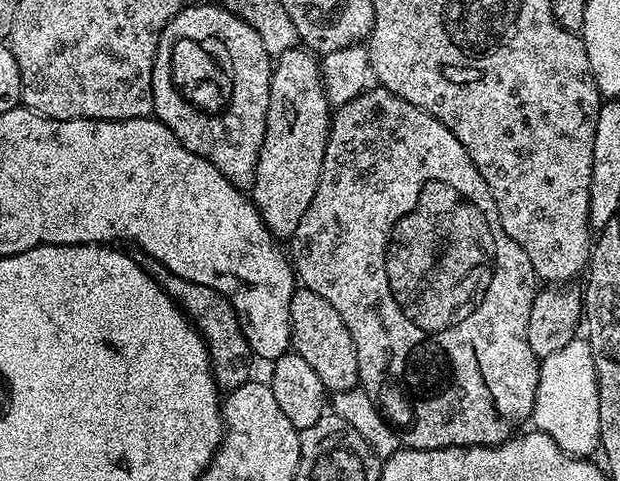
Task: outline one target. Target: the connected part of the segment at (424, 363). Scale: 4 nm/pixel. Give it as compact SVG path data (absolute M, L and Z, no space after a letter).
M380 87L370 88L340 106L331 119L329 142L323 155L315 199L311 199L307 215L299 219L291 244L291 261L300 284L315 291L315 295L323 295L323 299L339 311L339 319L347 323L347 331L351 331L359 363L357 379L360 388L376 403L386 421L396 422L400 409L403 416L409 417L405 430L402 428L399 433L404 448L468 449L474 445L502 445L522 428L520 425L524 421L532 418L541 367L531 343L527 343L527 323L533 296L539 291L539 278L531 267L531 259L527 259L527 251L523 251L523 247L503 231L495 199L483 175L479 175L471 155L467 155L463 143L459 143L459 139L455 139L439 119L415 107L415 103L407 103L407 99L399 99Z

